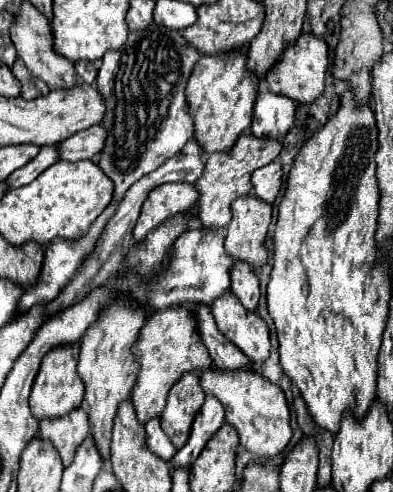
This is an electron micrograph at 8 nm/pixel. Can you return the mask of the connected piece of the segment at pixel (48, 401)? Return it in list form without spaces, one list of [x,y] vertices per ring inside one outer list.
[[[66,344],[66,346],[58,346],[52,348],[40,364],[40,372],[34,380],[32,386],[32,394],[30,394],[30,410],[36,416],[36,420],[42,418],[56,418],[56,416],[66,416],[70,410],[78,408],[84,400],[84,384],[76,372],[76,364],[78,364],[78,352],[80,352],[80,344]]]

